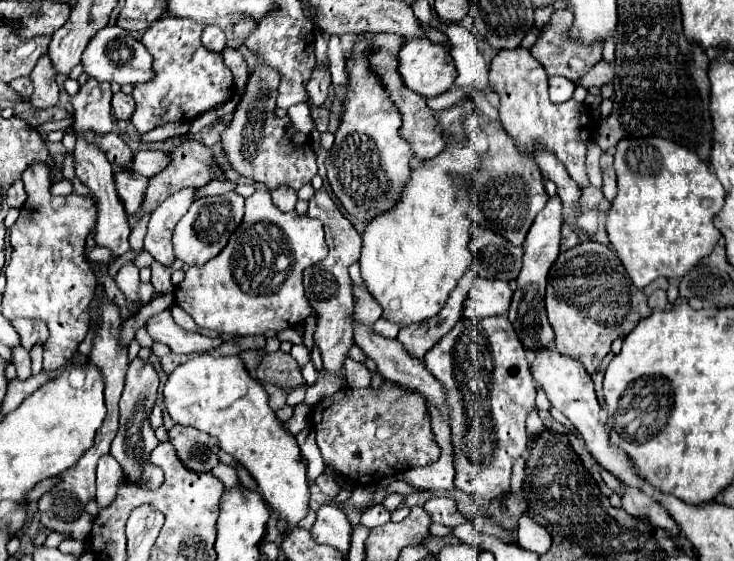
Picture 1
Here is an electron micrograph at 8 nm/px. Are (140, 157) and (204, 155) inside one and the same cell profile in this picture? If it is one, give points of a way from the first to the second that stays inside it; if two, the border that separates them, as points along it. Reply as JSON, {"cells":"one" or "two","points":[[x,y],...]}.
{"cells":"two","points":[[149,178],[155,177],[158,173],[161,173],[167,167],[167,164],[169,164],[170,162],[169,153]]}

